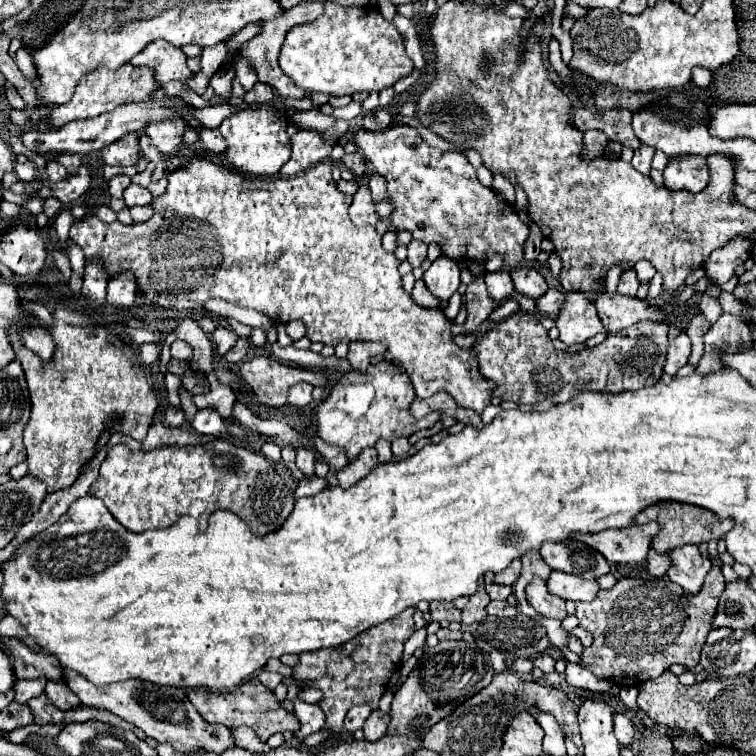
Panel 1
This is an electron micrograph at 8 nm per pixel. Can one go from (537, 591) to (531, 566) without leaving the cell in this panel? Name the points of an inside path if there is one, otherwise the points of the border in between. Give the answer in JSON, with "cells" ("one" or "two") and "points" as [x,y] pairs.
{"cells":"two","points":[[531,606],[527,602],[525,596],[526,587],[533,580],[535,580],[535,578],[541,578],[541,580],[546,580]]}

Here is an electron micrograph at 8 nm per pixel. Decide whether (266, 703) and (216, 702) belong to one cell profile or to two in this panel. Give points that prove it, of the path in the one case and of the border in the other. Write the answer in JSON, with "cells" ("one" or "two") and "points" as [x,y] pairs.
{"cells":"one","points":[[264,705]]}

